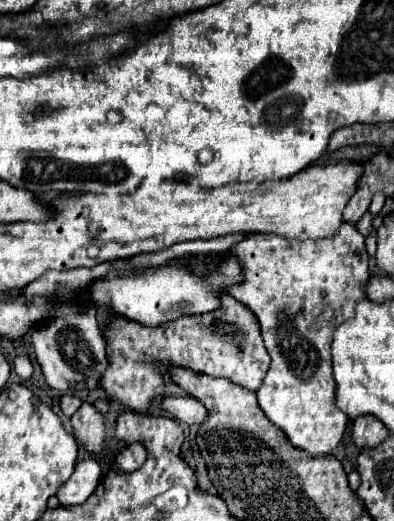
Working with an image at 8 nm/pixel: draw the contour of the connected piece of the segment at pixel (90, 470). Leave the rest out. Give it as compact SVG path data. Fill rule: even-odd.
M83 459L77 461L73 475L67 479L67 483L59 485L59 491L55 493L61 505L77 505L83 503L99 485L101 481L101 467L95 459Z

